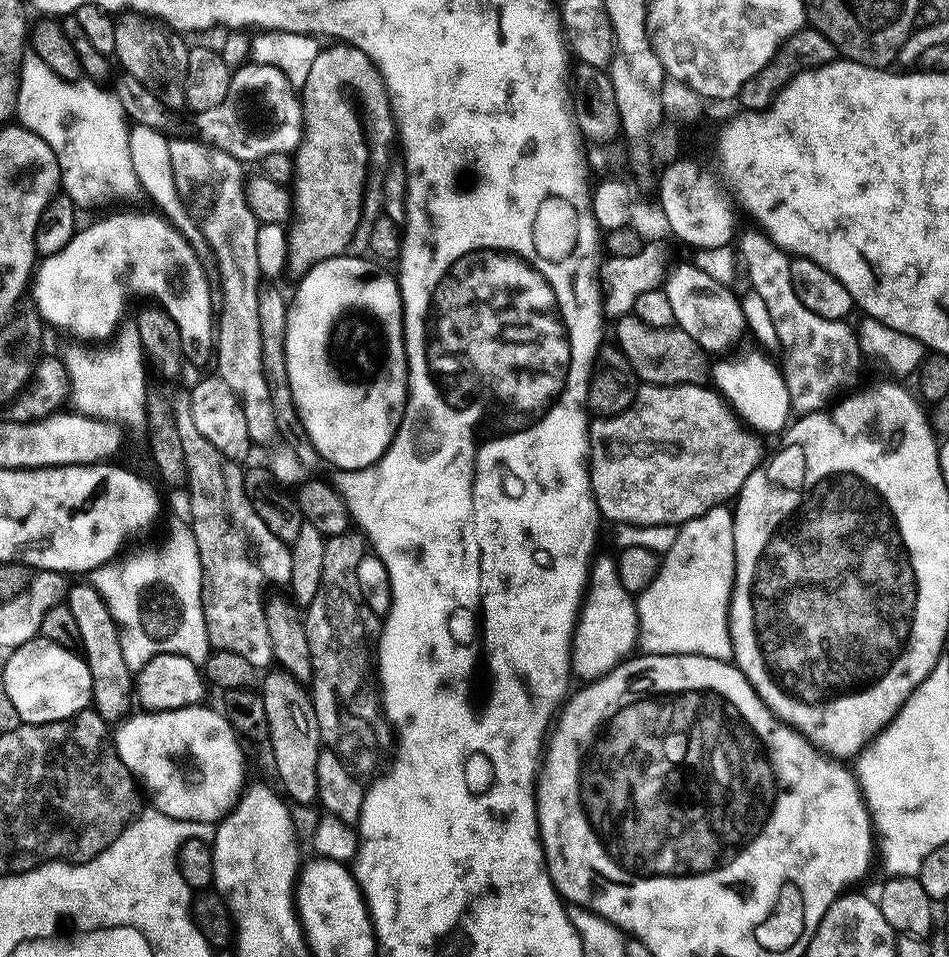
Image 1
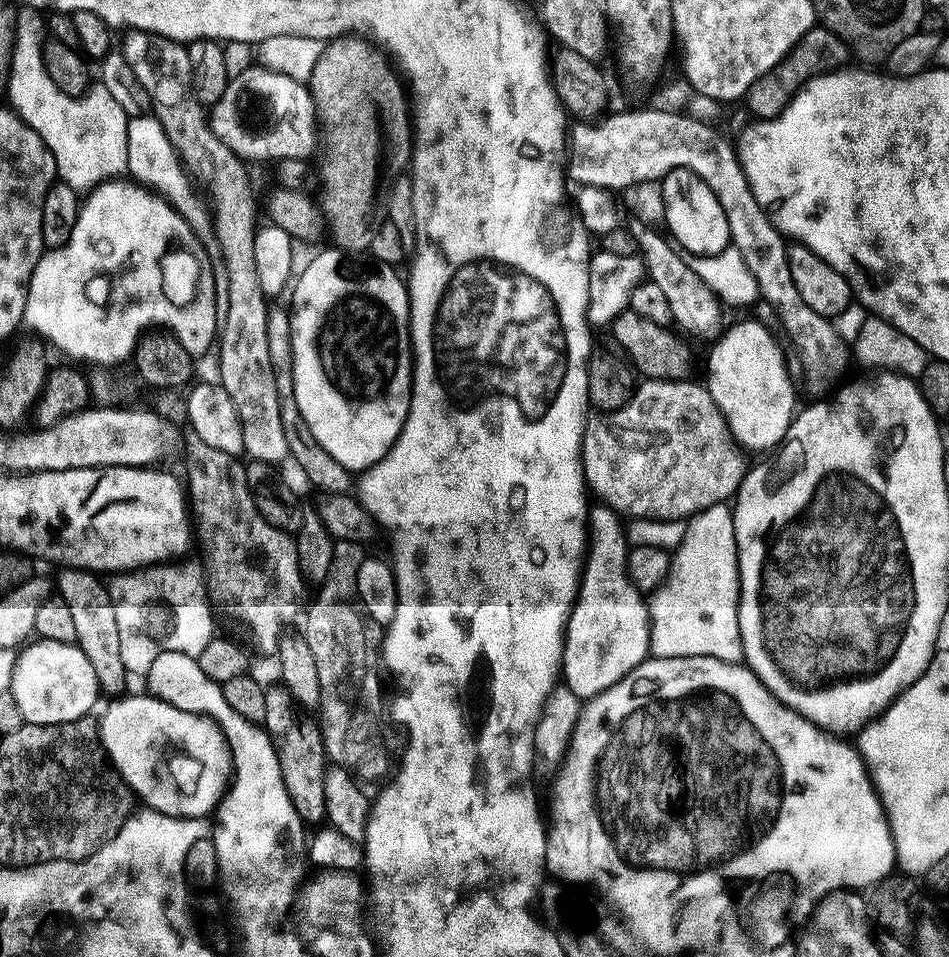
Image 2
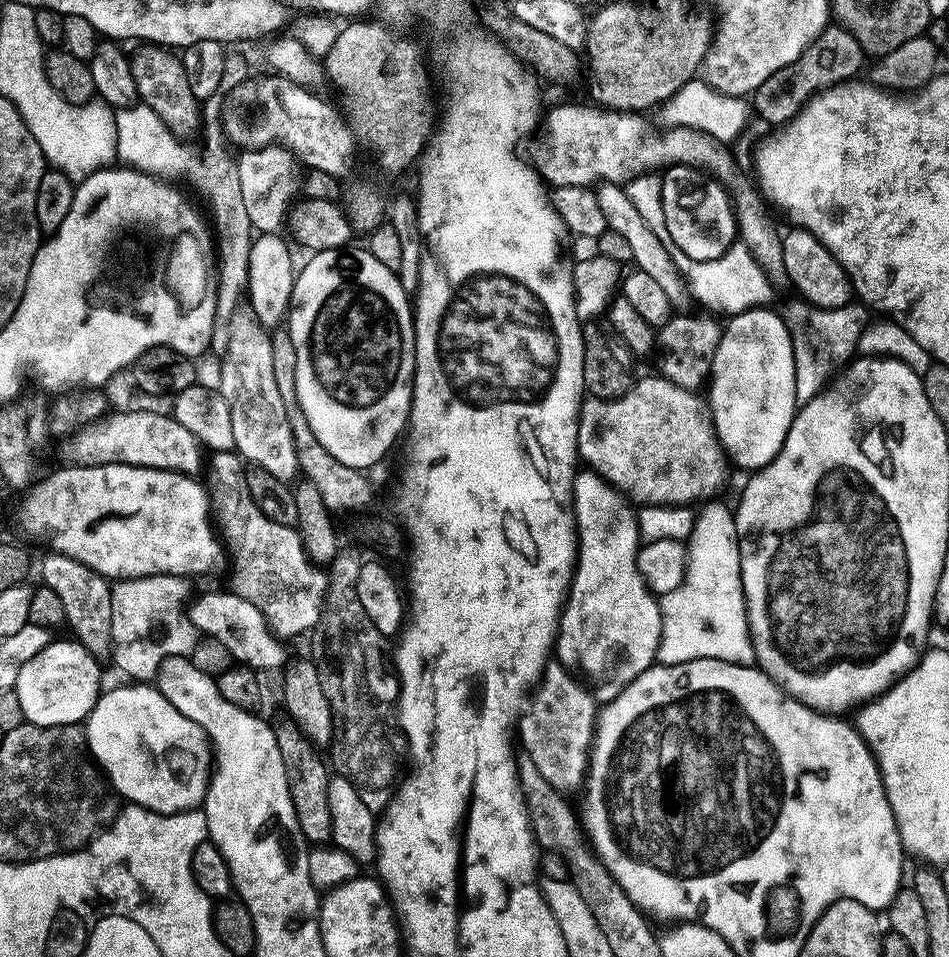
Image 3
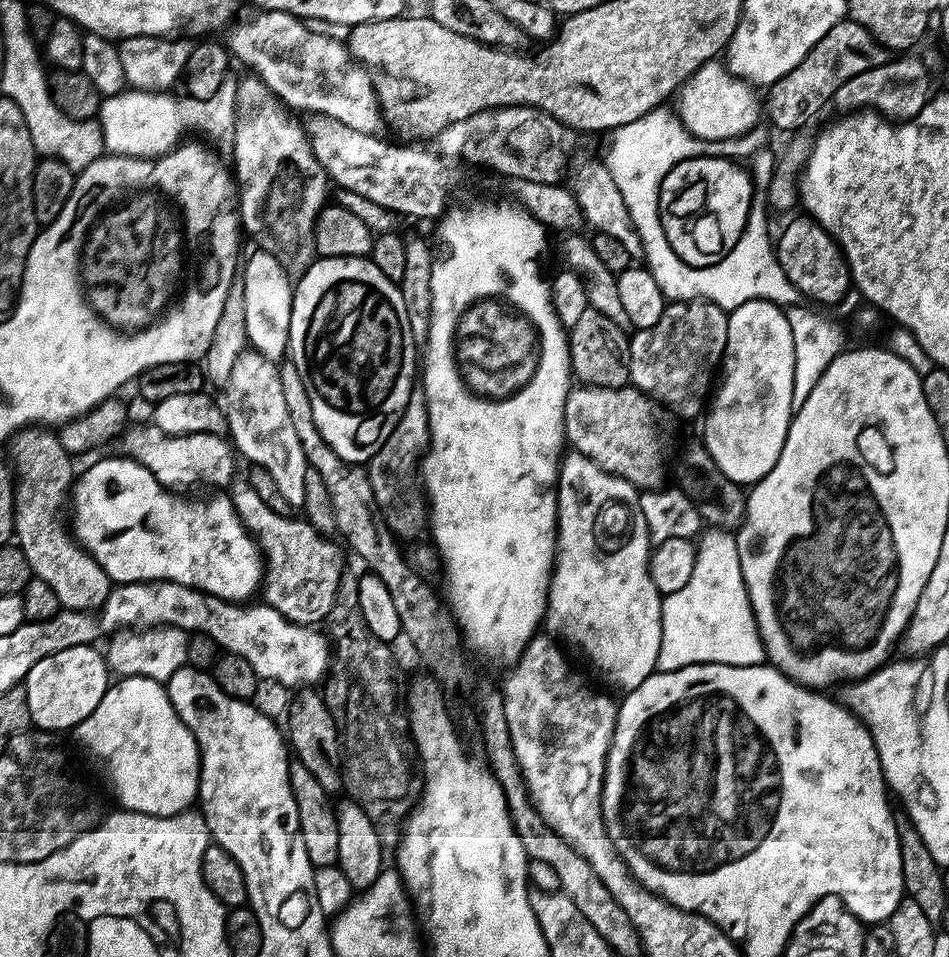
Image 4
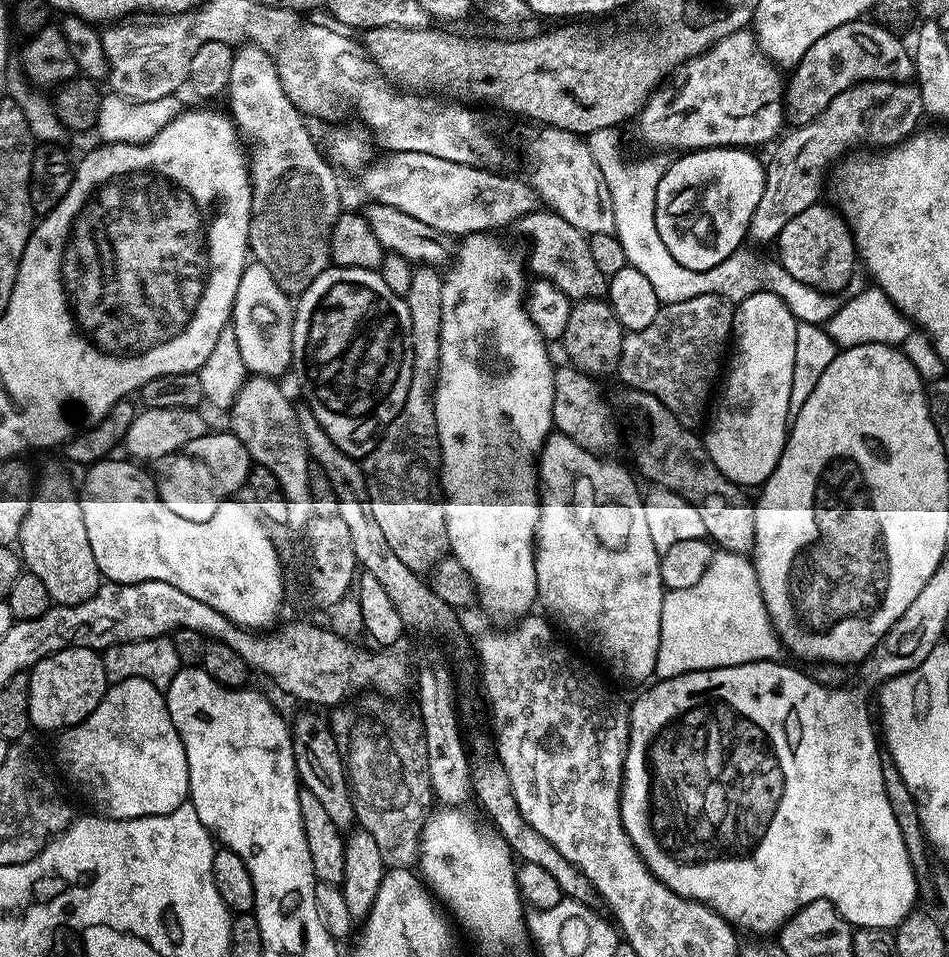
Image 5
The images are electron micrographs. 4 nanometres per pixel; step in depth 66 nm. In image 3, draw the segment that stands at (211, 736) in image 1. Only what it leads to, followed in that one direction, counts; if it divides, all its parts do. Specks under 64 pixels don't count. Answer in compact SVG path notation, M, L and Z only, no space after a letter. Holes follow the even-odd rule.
M144 682L129 683L129 688L112 688L97 700L83 725L87 751L91 759L108 775L113 789L124 796L129 805L147 808L149 812L179 814L196 810L204 803L210 779L212 749L208 735L186 714L182 714L160 693L159 687Z

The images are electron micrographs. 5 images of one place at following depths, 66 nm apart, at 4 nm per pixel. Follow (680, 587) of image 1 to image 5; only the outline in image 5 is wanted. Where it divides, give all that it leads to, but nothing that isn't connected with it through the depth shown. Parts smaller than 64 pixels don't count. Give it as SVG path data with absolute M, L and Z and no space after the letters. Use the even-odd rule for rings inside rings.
M717 551L695 586L665 591L655 670L659 679L776 660L779 652L782 652L780 635L774 630L758 586L756 568L747 555Z

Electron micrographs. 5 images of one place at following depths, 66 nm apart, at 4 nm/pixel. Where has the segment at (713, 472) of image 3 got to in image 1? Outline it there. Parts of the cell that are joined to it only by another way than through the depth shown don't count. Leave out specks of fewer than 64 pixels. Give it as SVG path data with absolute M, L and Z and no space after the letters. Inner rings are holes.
M641 383L636 389L634 402L622 414L617 416L601 416L591 421L588 430L588 479L592 481L592 499L596 501L599 515L616 524L645 524L646 526L662 526L663 524L682 525L687 520L706 514L706 510L727 505L739 496L746 478L754 469L761 467L760 444L738 421L736 414L726 403L723 396L711 387L703 384L646 384Z

